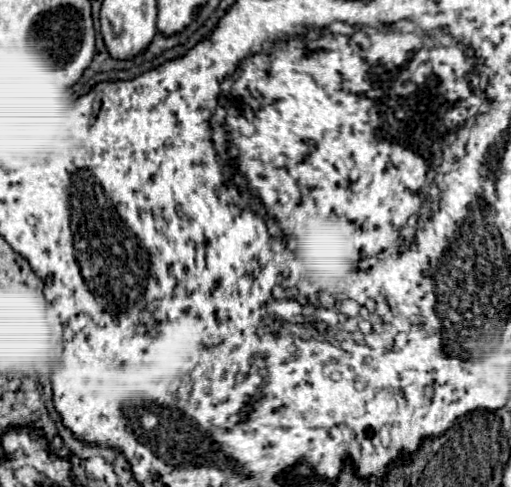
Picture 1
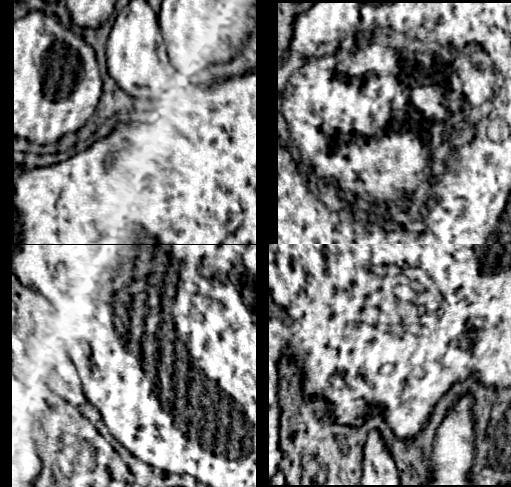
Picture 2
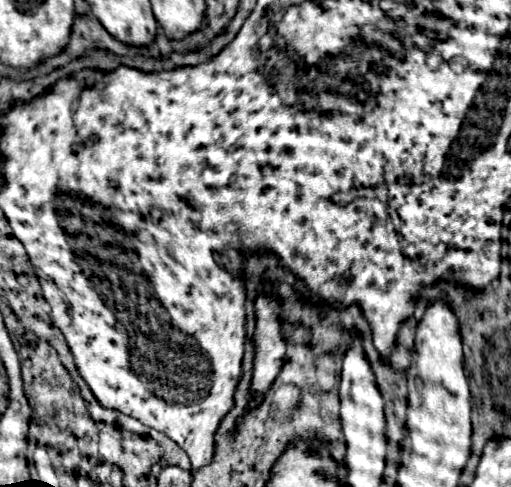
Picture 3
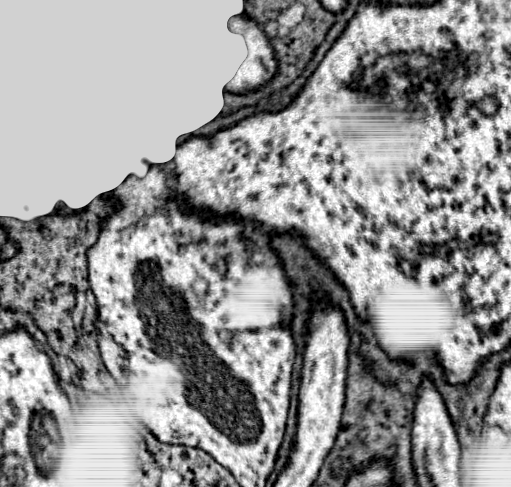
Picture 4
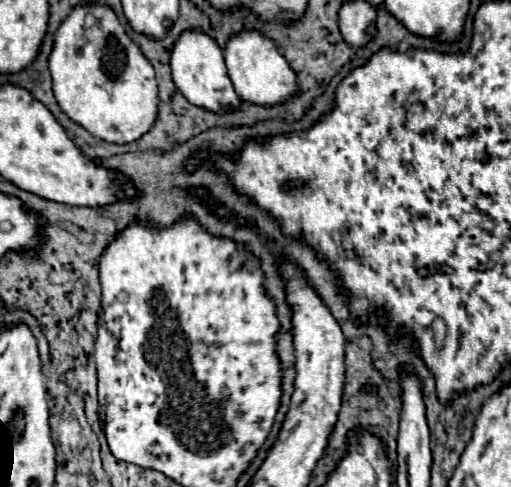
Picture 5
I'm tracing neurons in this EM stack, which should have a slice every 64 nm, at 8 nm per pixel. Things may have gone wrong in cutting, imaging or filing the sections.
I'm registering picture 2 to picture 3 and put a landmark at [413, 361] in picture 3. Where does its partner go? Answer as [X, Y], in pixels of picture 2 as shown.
[435, 423]

